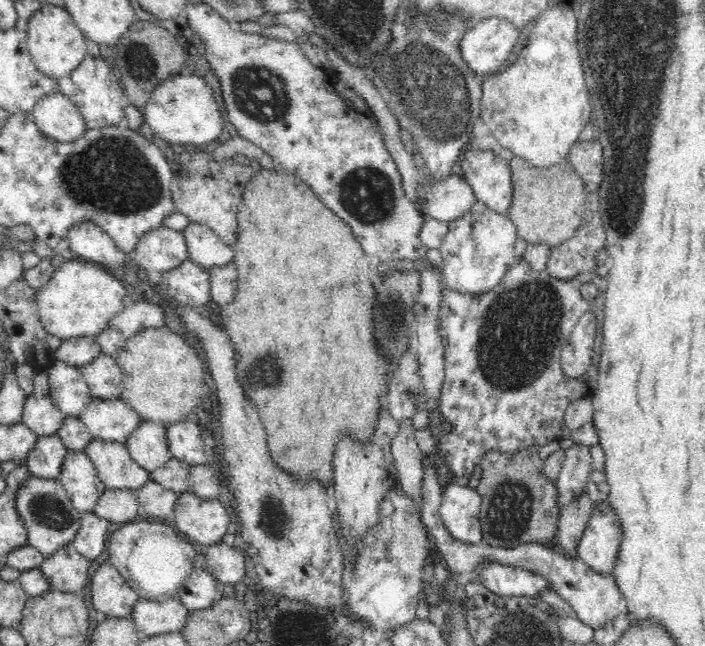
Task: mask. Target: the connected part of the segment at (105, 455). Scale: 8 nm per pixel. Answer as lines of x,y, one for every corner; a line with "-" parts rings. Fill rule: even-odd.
93,439
84,452
108,488
137,491
150,479
149,472
136,464
124,443

